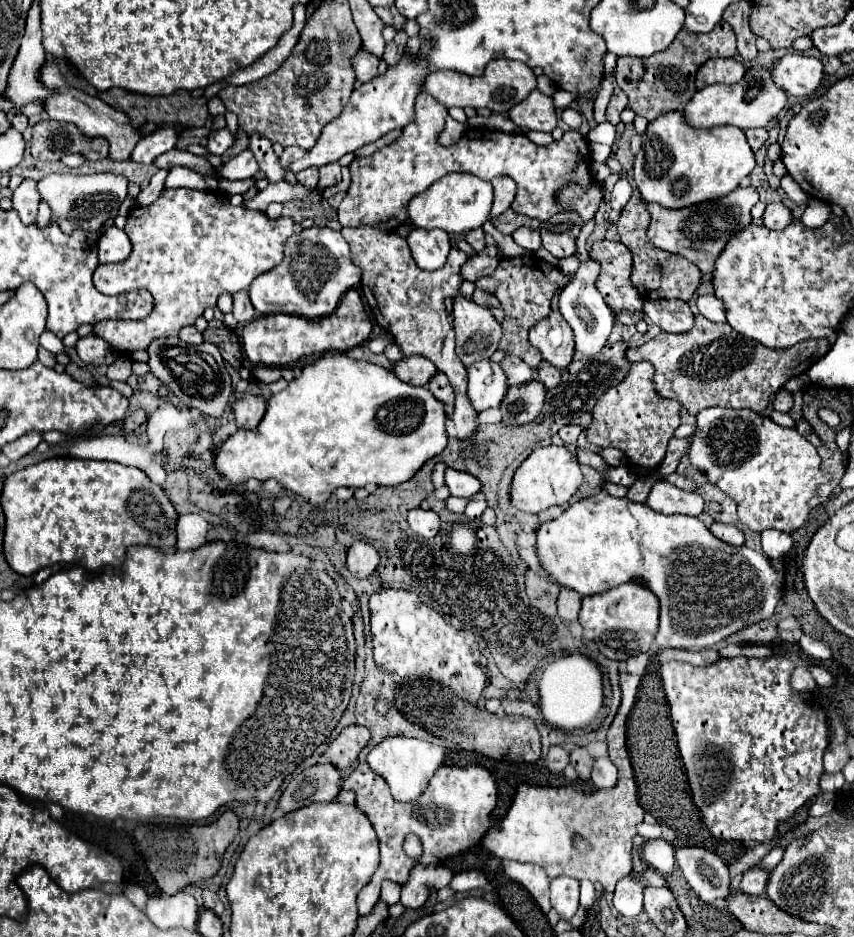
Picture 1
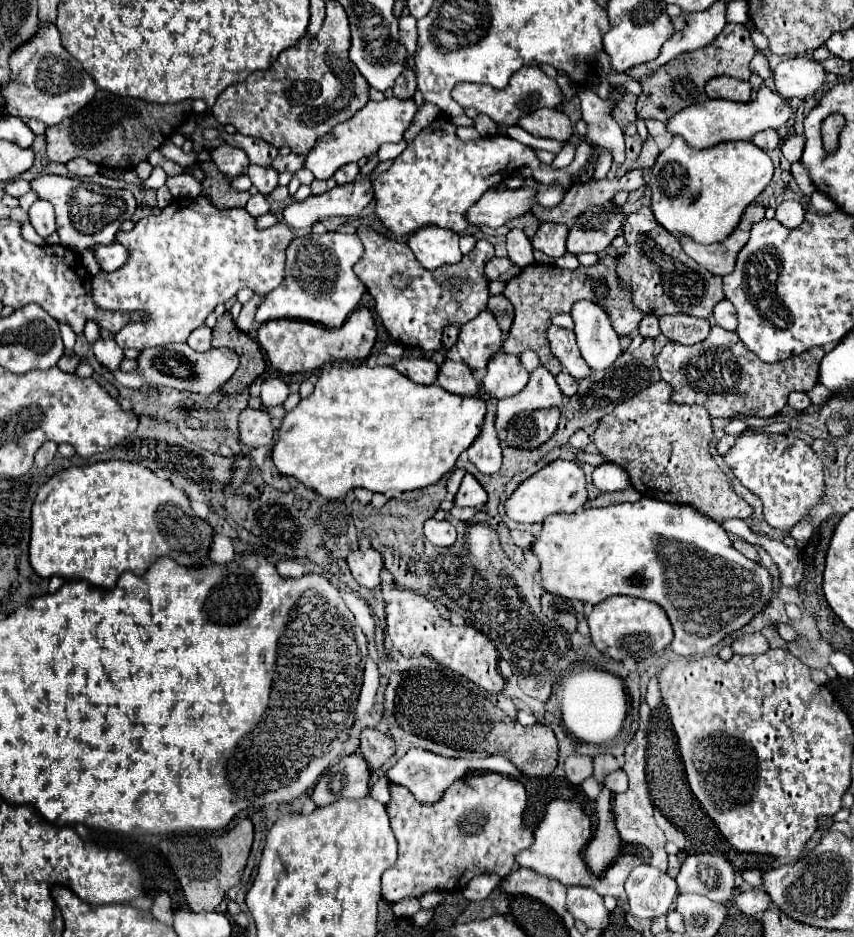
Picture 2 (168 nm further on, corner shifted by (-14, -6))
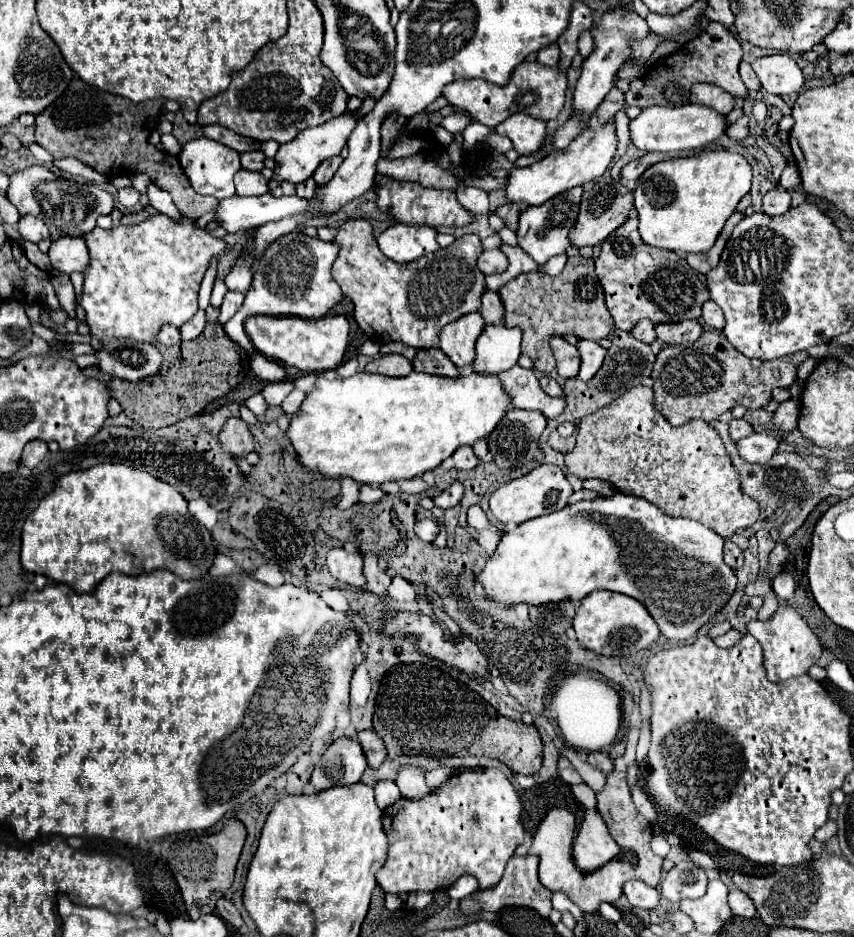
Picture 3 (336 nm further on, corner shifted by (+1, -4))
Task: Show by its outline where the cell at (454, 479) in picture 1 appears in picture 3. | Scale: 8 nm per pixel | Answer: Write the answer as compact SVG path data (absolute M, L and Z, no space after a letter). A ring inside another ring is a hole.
M452 483L446 491L442 491L440 495L434 497L434 503L440 509L450 509L450 507L456 507L460 503L462 495L464 495L464 487L460 483Z

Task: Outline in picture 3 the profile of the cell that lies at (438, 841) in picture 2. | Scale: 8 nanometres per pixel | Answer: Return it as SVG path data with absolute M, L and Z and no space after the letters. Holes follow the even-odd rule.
M482 769L482 771L460 771L452 775L446 785L426 795L420 801L400 799L384 811L384 831L388 835L388 859L384 867L376 873L378 885L386 893L412 893L412 891L440 891L448 889L458 877L474 875L480 883L480 889L490 889L496 881L502 879L508 859L514 855L514 849L524 841L522 827L522 803L510 779L500 769Z

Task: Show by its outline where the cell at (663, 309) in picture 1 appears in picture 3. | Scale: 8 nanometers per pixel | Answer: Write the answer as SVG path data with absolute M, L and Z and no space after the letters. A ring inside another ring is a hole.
M684 321L684 323L668 323L668 325L656 325L656 335L660 341L668 345L680 345L680 343L694 343L702 335L704 327L700 321Z

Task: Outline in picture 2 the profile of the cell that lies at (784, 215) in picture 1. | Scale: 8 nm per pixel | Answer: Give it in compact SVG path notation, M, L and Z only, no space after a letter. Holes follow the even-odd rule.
M791 199L783 201L775 211L777 211L775 219L787 229L797 229L805 219L805 209L799 201L791 201Z

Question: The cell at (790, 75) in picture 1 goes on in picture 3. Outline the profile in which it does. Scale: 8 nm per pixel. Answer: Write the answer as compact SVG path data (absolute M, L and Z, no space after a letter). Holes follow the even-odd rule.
M766 55L758 57L752 63L754 73L762 81L762 87L774 95L790 95L800 93L804 89L804 75L796 61L788 55Z

